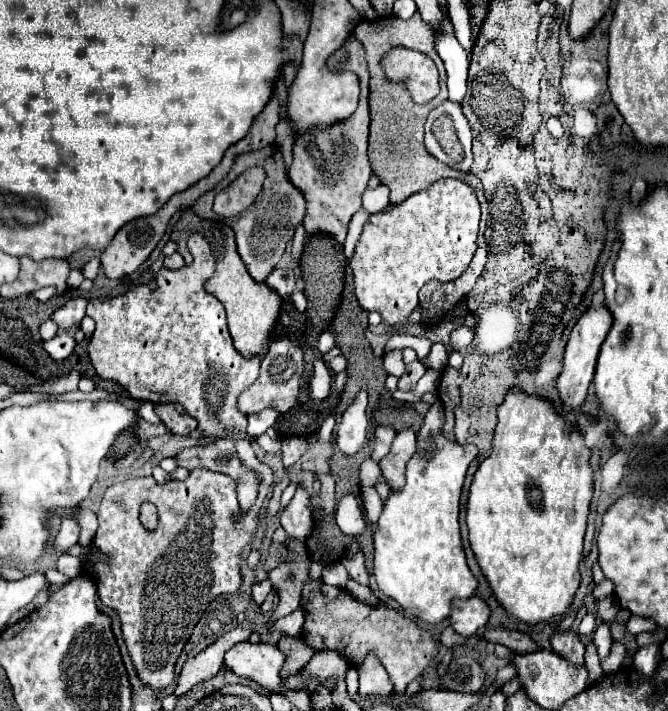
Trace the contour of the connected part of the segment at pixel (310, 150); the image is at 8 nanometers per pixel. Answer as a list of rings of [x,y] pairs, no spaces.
[[[354,36],[338,49],[328,61],[330,70],[338,68],[356,72],[360,78],[360,102],[356,112],[342,124],[334,124],[334,128],[314,130],[308,134],[302,134],[296,138],[294,144],[294,162],[288,170],[290,182],[304,194],[306,198],[306,216],[304,216],[304,228],[306,228],[306,240],[310,236],[330,236],[338,246],[342,246],[348,230],[348,222],[356,210],[362,208],[362,192],[368,184],[368,178],[372,176],[372,168],[368,162],[368,64],[364,56],[364,48]]]

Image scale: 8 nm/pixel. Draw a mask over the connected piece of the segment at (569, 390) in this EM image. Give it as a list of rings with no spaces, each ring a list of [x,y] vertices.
[[[602,304],[600,308],[594,308],[594,306],[586,308],[586,312],[578,318],[576,326],[572,328],[568,344],[566,344],[566,354],[564,354],[564,370],[558,378],[558,392],[560,392],[560,398],[564,400],[564,406],[568,410],[578,408],[584,402],[584,398],[588,394],[588,386],[590,386],[594,372],[596,372],[596,360],[598,360],[600,346],[606,340],[610,326],[612,326],[612,314]]]

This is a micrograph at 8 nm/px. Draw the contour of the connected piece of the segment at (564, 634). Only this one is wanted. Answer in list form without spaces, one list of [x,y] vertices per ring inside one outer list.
[[[556,630],[550,638],[552,650],[570,660],[572,664],[580,666],[584,662],[584,642],[578,638],[578,634],[570,630]]]

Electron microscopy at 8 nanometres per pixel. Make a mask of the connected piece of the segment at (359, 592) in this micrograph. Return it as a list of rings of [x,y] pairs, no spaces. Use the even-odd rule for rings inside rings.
[[[350,580],[350,584],[346,586],[346,590],[350,590],[352,596],[354,596],[356,600],[364,602],[364,604],[370,604],[370,606],[378,606],[378,604],[380,604],[380,600],[374,596],[374,592],[372,592],[368,586],[362,586],[362,584],[354,582],[354,580]]]

